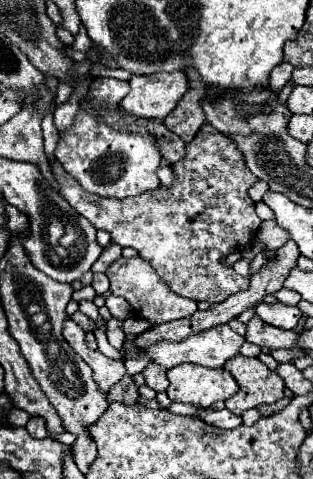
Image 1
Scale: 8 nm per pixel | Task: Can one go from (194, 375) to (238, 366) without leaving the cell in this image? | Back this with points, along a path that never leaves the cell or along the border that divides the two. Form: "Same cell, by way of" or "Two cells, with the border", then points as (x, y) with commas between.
Two cells, with the border (224, 367), (234, 376), (239, 386), (236, 395), (224, 402)

